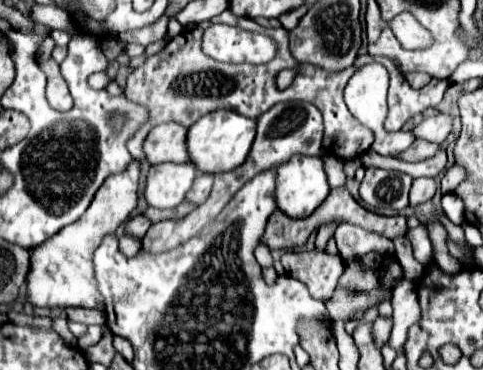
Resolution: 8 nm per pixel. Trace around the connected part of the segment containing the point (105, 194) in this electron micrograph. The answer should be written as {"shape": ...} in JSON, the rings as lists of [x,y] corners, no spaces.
{"shape":[[[132,160],[126,170],[112,174],[98,188],[90,208],[78,222],[62,228],[54,238],[48,238],[30,252],[30,272],[26,278],[26,296],[24,300],[38,308],[96,308],[104,310],[104,298],[98,292],[92,268],[92,252],[102,242],[102,238],[114,232],[128,216],[136,210],[138,204],[138,184],[140,184],[140,162]]]}

